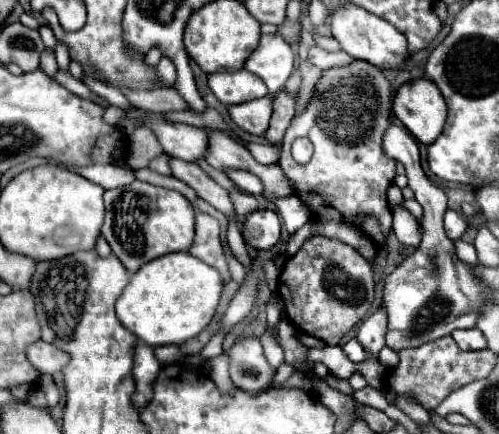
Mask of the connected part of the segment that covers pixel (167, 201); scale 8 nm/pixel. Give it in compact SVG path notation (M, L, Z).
M134 180L128 186L106 190L104 204L106 216L102 224L102 236L108 240L112 252L132 274L154 258L188 250L194 240L196 210L192 202L176 190L158 188L148 182Z

